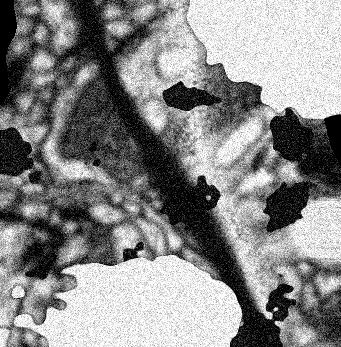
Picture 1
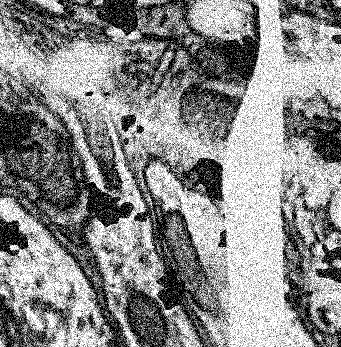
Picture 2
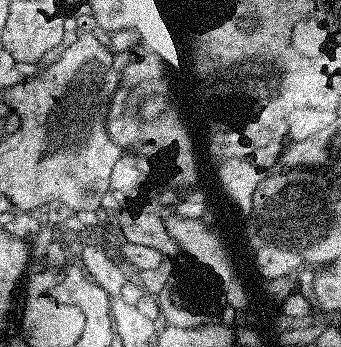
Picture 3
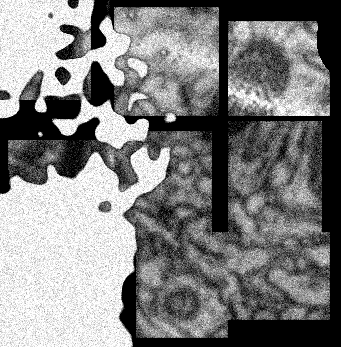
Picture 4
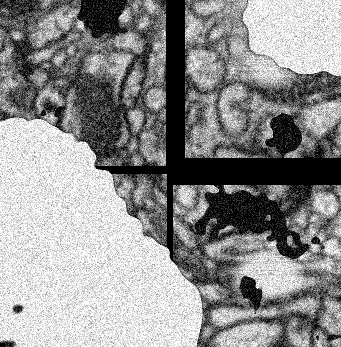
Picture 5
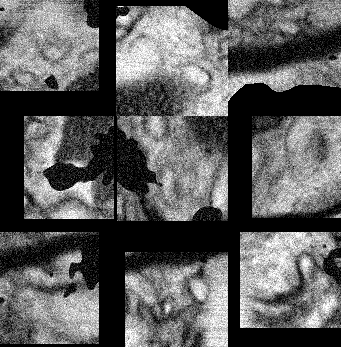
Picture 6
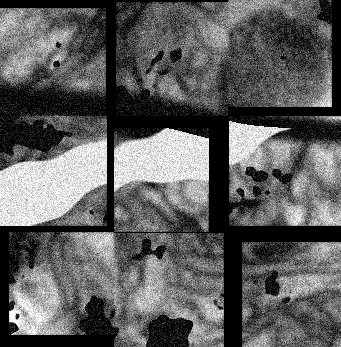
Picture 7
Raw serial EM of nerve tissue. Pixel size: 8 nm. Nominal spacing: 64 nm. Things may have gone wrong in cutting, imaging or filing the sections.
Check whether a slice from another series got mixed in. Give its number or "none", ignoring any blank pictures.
2

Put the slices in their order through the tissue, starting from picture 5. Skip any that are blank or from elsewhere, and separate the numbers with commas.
5, 7, 4, 1, 6, 3

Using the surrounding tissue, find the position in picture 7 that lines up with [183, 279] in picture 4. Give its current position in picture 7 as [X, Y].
[165, 302]

